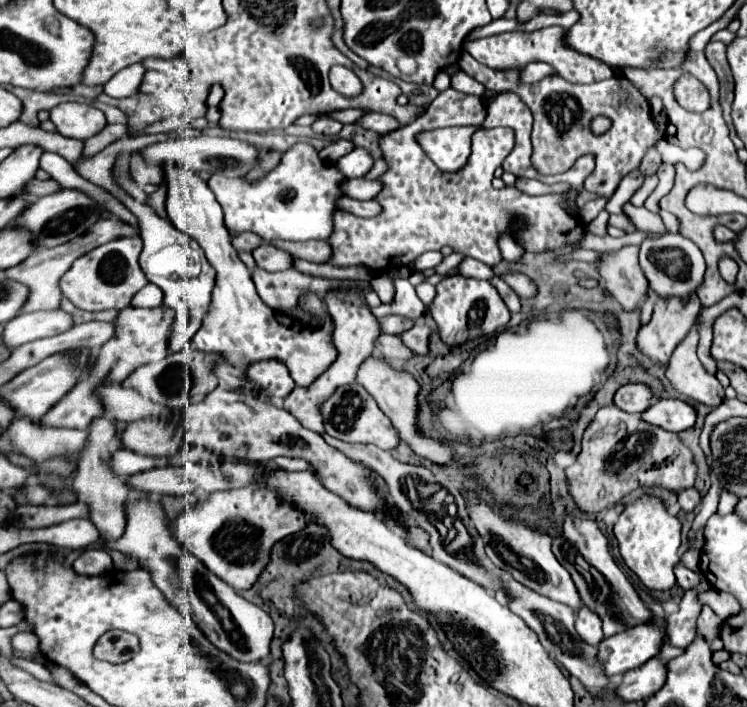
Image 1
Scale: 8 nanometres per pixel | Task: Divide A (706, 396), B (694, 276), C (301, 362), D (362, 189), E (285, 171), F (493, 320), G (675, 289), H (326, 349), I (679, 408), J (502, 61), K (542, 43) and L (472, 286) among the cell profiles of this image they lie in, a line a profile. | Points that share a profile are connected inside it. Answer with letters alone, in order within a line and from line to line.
A
B G
C H
D
E
F L
I
J K

